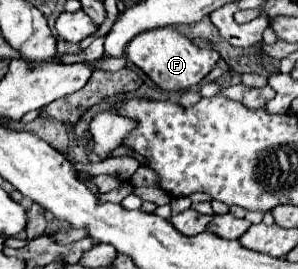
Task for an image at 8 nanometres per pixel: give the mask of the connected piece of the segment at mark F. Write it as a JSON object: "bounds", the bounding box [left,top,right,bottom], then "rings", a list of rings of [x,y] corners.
{"bounds":[127,27,219,91],"rings":[[[163,27],[137,35],[127,47],[127,59],[135,63],[161,89],[183,91],[199,85],[209,75],[209,71],[219,61],[219,53],[215,49],[197,47],[189,37],[181,35],[173,27]]]}

